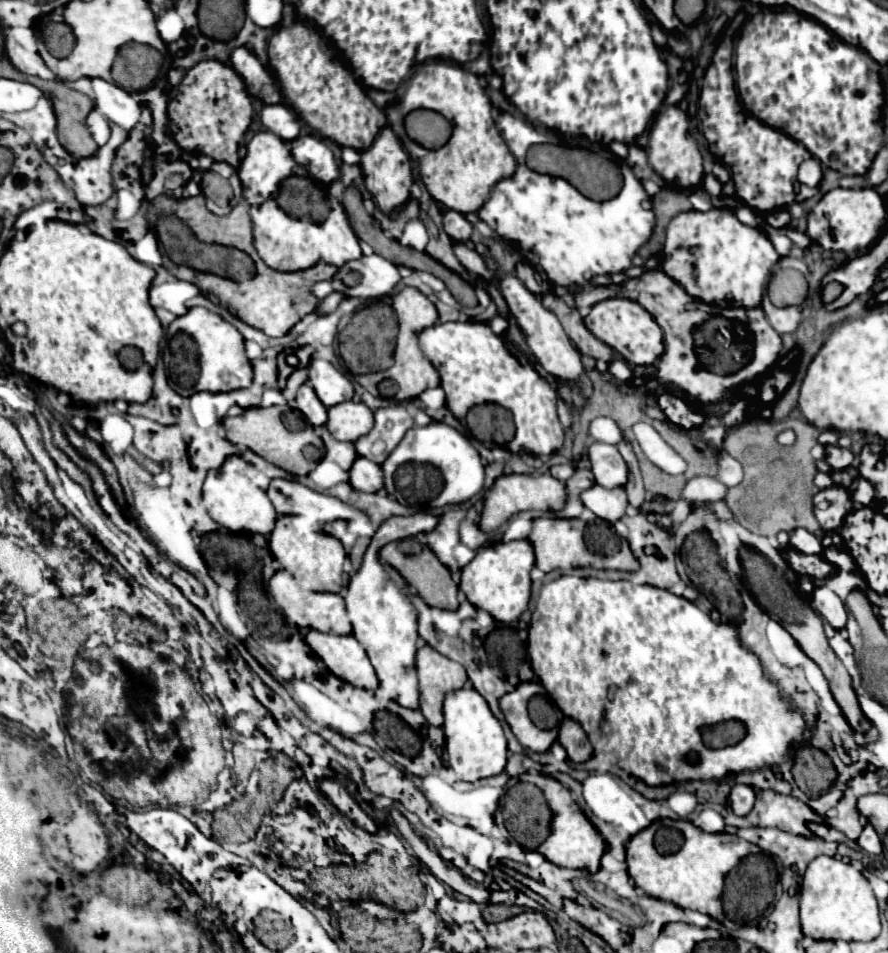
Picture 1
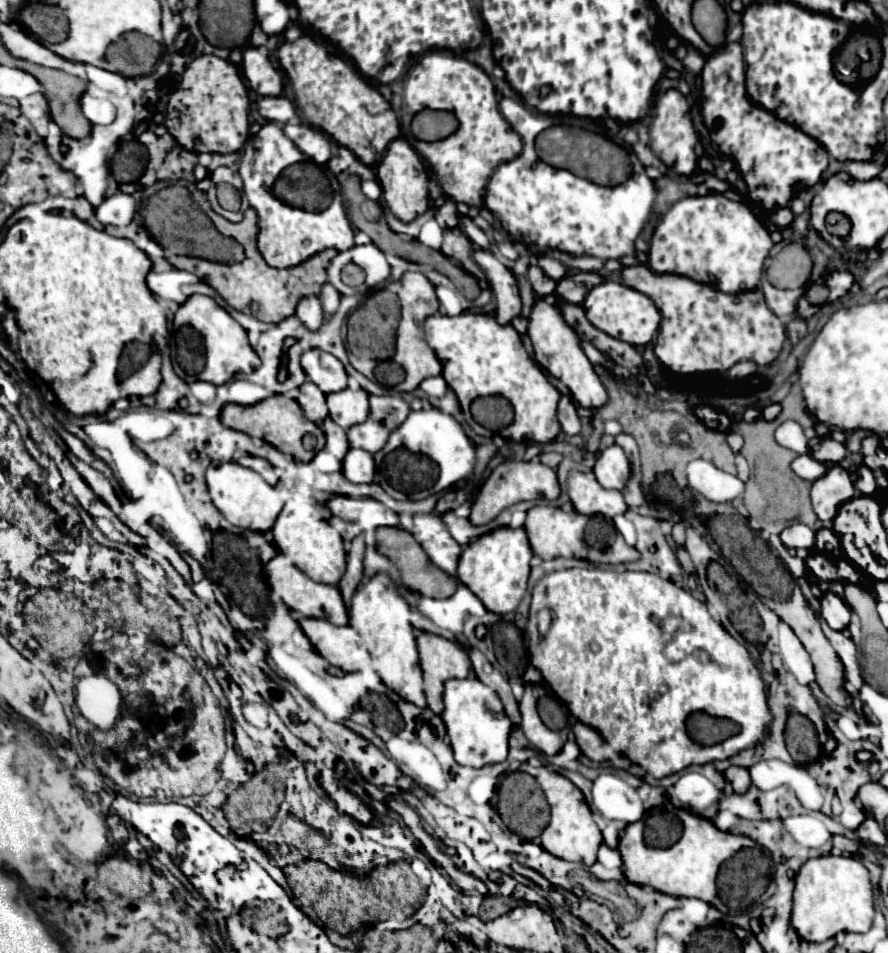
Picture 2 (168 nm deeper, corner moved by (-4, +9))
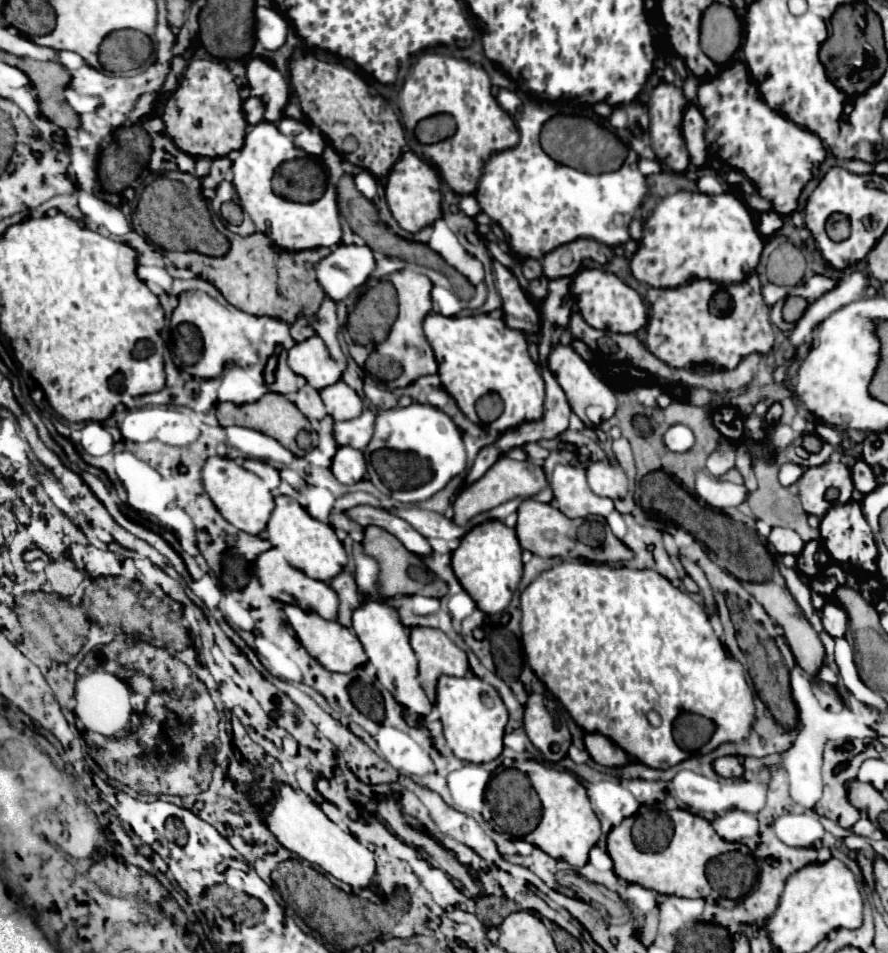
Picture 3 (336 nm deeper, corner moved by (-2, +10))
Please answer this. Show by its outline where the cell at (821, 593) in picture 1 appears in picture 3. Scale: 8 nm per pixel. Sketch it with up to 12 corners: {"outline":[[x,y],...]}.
{"outline":[[827,602],[821,610],[825,630],[833,638],[845,636],[845,610]]}

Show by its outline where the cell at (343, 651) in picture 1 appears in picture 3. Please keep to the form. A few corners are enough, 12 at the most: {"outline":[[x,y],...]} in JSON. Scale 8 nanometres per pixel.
{"outline":[[287,604],[303,648],[331,672],[367,662],[349,628]]}

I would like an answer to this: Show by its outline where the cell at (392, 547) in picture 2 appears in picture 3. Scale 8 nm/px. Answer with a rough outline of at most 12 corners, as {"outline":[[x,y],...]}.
{"outline":[[367,526],[363,548],[379,566],[379,594],[441,598],[447,584],[407,574],[409,552],[389,532]]}

